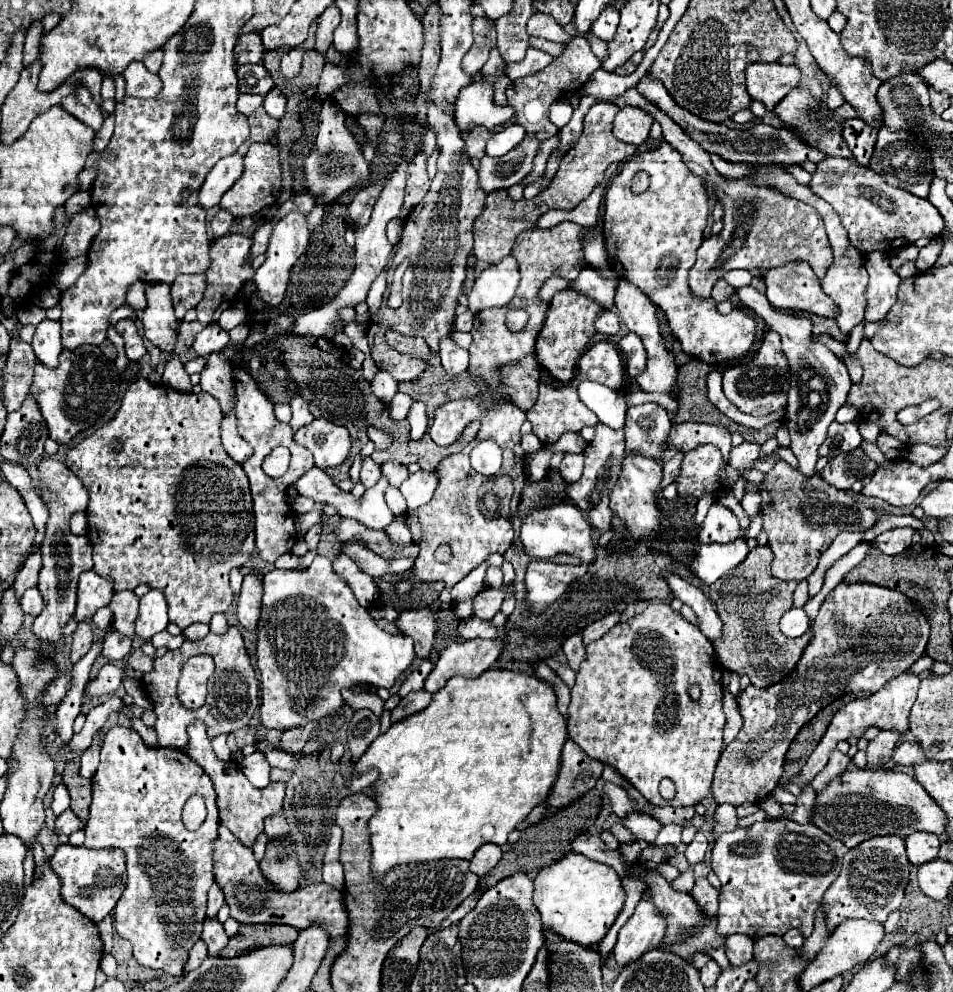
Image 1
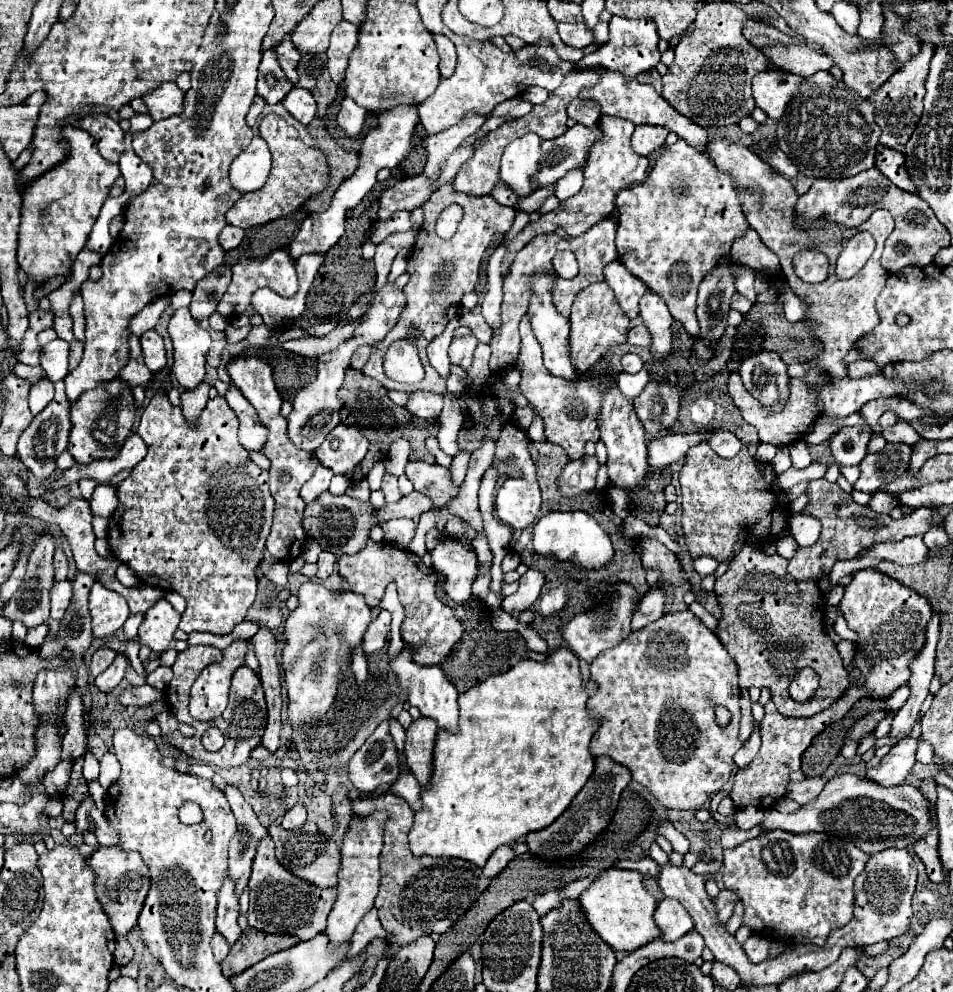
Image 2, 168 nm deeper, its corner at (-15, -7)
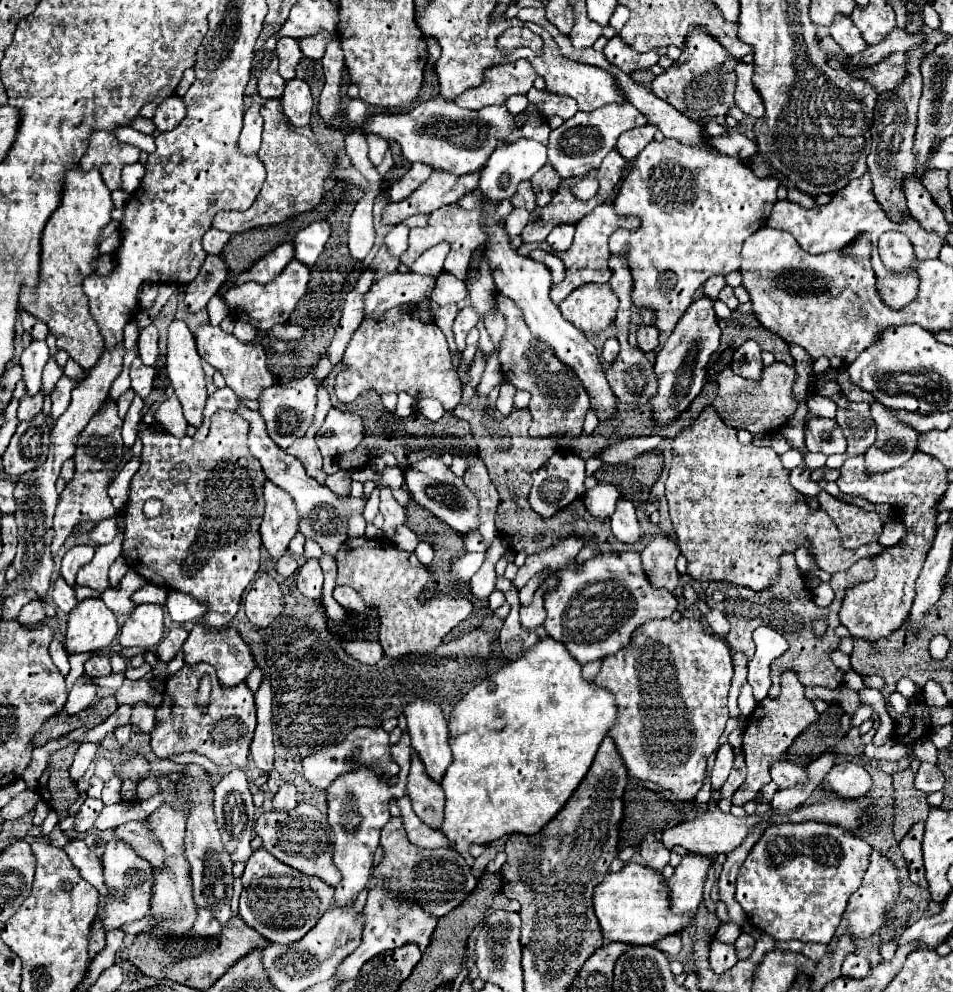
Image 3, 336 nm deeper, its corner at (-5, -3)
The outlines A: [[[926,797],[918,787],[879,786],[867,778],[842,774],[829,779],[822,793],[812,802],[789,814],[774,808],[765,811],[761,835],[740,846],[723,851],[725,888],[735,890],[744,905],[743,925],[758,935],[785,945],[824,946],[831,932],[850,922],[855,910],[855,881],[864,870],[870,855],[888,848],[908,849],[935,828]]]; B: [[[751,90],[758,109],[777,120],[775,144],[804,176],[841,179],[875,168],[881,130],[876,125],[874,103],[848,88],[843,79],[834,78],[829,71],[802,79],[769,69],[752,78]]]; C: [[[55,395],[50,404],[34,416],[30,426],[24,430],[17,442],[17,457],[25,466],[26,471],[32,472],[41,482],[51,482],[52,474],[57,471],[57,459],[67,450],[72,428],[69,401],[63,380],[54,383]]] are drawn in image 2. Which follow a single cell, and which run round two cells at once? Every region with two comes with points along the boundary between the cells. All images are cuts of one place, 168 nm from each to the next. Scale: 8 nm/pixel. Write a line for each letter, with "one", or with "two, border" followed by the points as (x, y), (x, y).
A: two, border (761, 834), (773, 829), (796, 834), (824, 831), (851, 841), (869, 855)
B: two, border (802, 79), (796, 91), (788, 99), (783, 113), (777, 121)
C: one

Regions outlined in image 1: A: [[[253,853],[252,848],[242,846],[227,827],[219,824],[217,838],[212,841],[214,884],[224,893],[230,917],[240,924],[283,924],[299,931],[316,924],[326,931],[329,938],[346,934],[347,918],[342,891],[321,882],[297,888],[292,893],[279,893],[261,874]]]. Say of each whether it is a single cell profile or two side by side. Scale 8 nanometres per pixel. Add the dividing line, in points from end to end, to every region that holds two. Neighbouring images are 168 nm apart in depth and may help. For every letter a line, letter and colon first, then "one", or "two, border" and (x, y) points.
A: one

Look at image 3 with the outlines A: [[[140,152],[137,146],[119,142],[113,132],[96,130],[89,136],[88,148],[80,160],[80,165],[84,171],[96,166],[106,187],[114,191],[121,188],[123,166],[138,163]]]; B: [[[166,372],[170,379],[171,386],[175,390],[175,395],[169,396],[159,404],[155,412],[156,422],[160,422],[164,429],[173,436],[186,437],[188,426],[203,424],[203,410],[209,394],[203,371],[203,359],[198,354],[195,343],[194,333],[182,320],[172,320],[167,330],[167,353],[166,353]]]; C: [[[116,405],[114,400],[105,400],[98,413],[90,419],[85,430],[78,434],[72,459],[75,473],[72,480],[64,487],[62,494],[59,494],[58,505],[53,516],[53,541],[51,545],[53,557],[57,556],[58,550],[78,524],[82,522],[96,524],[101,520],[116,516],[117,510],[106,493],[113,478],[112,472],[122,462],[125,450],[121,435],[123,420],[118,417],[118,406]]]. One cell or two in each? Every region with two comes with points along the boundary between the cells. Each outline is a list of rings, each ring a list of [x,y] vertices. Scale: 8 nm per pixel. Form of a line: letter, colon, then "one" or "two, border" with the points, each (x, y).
A: one
B: two, border (175, 394), (181, 405), (185, 420), (189, 424)
C: one

